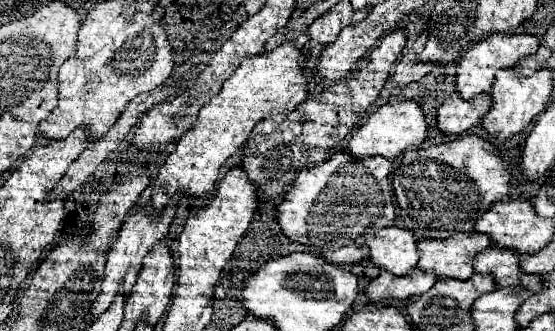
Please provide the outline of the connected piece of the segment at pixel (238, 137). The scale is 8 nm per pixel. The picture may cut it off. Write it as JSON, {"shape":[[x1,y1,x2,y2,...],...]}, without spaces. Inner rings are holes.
{"shape":[[283,42,273,52,247,58,239,64,231,78,223,82,219,94,199,110,195,126,177,142,175,150,167,156,165,164,161,166,151,196,151,206,155,212,163,212,163,208,171,202,173,194,211,194,215,190,221,166,245,144,253,126,269,114,291,112,299,102,307,98,303,58,303,52,299,52,293,42]]}

